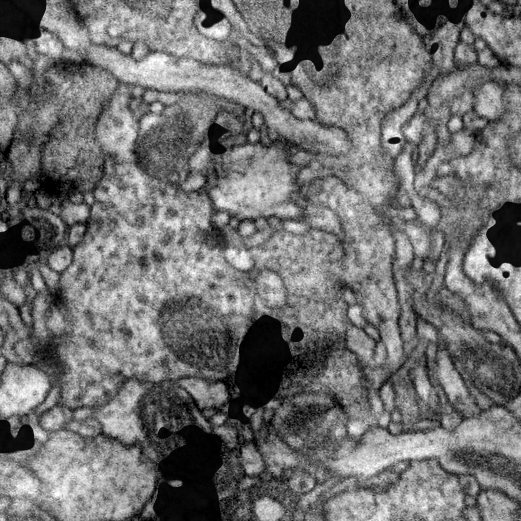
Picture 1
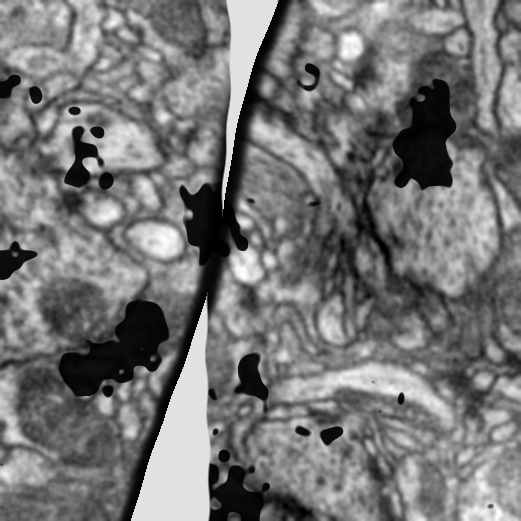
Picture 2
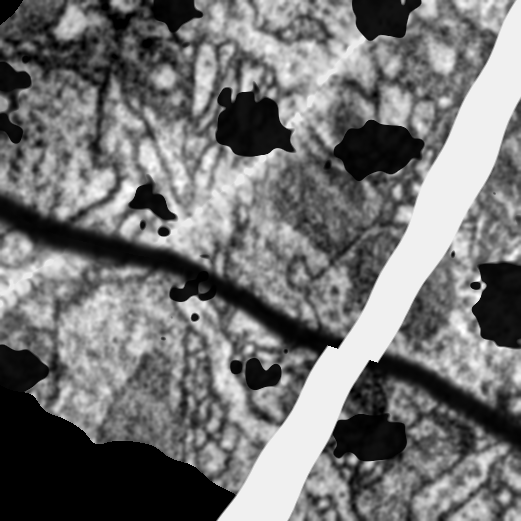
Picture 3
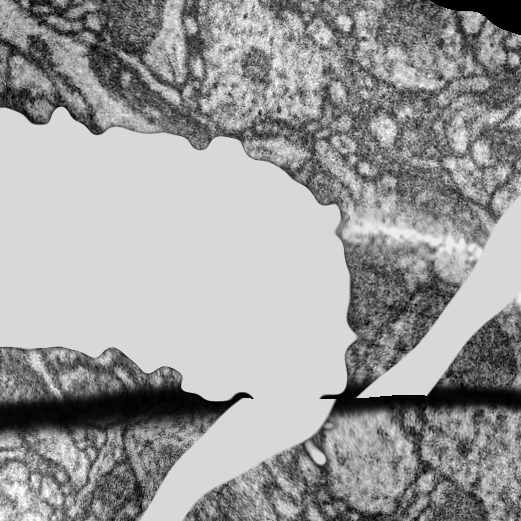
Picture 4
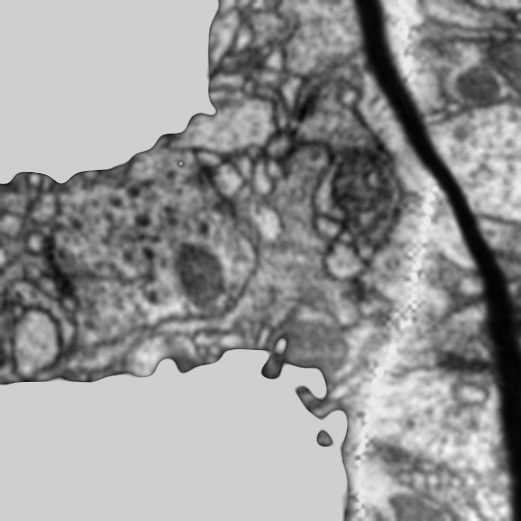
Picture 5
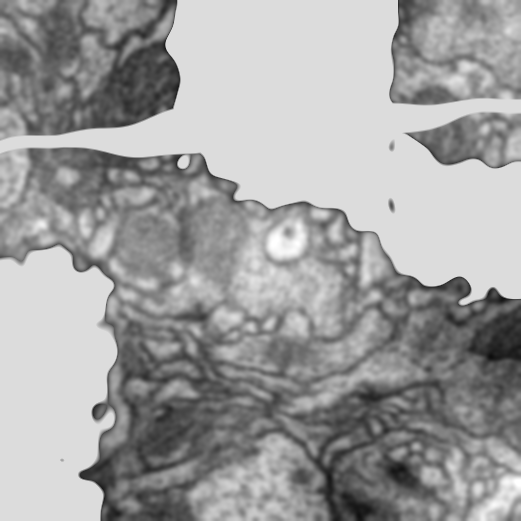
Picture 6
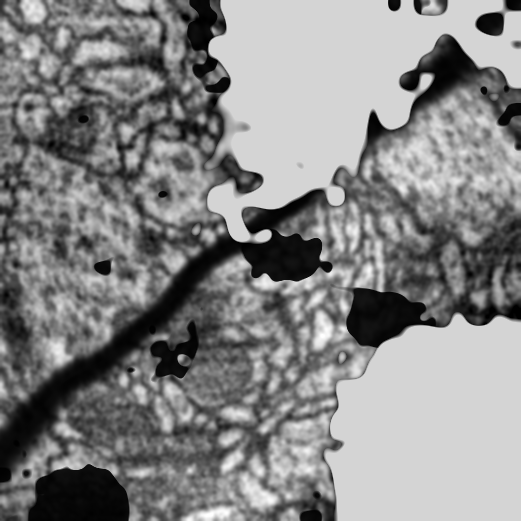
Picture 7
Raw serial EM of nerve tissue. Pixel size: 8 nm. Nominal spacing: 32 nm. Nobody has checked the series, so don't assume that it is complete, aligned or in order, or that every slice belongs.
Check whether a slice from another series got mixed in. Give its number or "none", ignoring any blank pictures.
none

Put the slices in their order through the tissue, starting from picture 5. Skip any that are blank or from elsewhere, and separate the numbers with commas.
5, 2, 7, 6, 4, 1, 3

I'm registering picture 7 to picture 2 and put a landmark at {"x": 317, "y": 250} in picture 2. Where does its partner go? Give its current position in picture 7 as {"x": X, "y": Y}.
{"x": 339, "y": 228}

